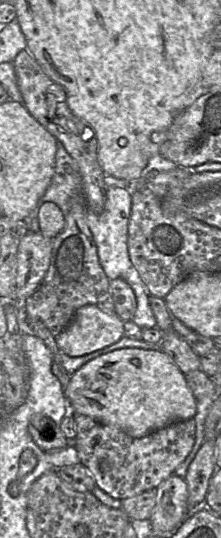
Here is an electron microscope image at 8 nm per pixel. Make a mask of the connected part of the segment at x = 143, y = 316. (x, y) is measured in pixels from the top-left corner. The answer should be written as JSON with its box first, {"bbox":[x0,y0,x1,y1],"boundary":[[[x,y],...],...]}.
{"bbox":[86,176,157,329],"boundary":[[[105,176],[105,184],[107,185],[107,188],[103,212],[101,214],[95,214],[87,208],[86,213],[86,222],[97,248],[100,265],[109,280],[122,278],[133,289],[137,308],[132,321],[142,329],[155,327],[157,325],[157,320],[150,306],[150,294],[140,278],[139,273],[132,264],[128,252],[128,224],[132,207],[131,191],[129,187],[127,187],[128,183],[114,177]]]}

